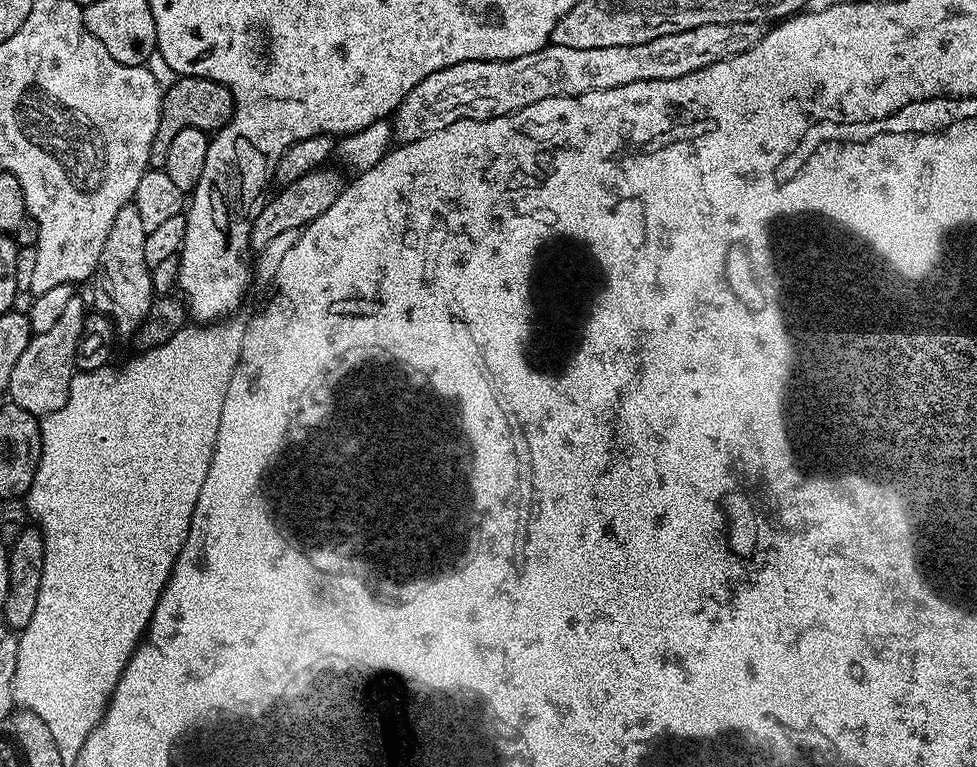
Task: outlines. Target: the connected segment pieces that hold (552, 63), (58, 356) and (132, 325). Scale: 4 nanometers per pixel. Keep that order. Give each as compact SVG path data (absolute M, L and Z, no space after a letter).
M747 20L746 22L714 22L706 26L694 26L690 30L678 30L678 34L662 34L662 38L650 38L650 42L638 42L630 46L598 46L590 50L578 50L574 46L558 46L549 42L545 48L538 50L534 54L522 54L522 58L471 60L470 62L462 62L458 66L446 66L442 70L422 78L422 82L418 82L418 86L414 86L414 90L410 90L410 94L406 94L406 98L402 98L402 102L397 106L390 120L392 134L399 143L409 144L410 142L418 142L418 138L426 138L426 134L434 134L434 130L446 130L446 126L450 126L454 122L462 122L463 120L493 120L496 116L508 116L510 113L522 110L526 106L534 106L534 102L542 102L546 98L566 98L567 96L577 96L578 94L590 94L594 90L610 90L614 86L630 86L630 82L650 82L651 80L665 80L666 78L682 78L682 74L694 74L694 70L702 70L702 66L710 66L714 62L722 62L726 58L734 58L734 54L742 54L746 50L750 50L750 46L754 46L763 38L765 31L765 25L754 20Z
M74 298L62 310L58 322L50 326L50 330L42 330L33 335L32 341L22 350L14 371L10 374L10 382L6 389L7 399L13 404L22 406L22 410L30 410L38 418L54 414L54 410L62 410L66 406L70 394L70 382L77 371L76 351L79 339L82 338L83 322L86 308L80 298Z
M128 203L118 210L118 215L114 218L114 226L110 226L110 234L106 234L106 243L102 245L102 254L100 255L100 266L96 270L94 285L96 284L96 293L92 300L96 303L95 311L106 315L112 320L115 331L122 337L128 336L137 331L140 325L148 316L154 303L154 293L152 291L152 270L146 262L146 238L148 231L146 226L142 226L142 217L138 214L135 203Z

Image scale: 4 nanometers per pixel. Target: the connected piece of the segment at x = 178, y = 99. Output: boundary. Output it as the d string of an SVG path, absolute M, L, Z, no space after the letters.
M182 76L176 79L162 92L158 134L154 134L154 142L150 146L149 169L163 169L166 162L166 150L170 150L170 142L174 142L178 130L197 128L203 132L215 134L232 119L233 107L230 90L222 86L222 82L214 82L210 78L201 76Z

